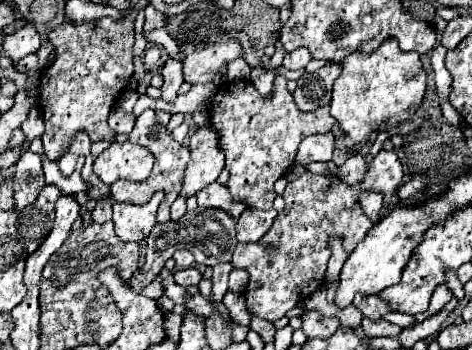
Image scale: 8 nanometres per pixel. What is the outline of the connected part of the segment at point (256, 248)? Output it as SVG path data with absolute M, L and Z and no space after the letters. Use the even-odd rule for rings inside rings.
M380 151L370 163L370 171L366 179L350 187L342 183L338 177L322 177L306 171L298 179L290 181L284 191L286 207L274 219L270 231L256 243L238 243L234 249L232 265L250 273L248 287L244 291L246 307L250 313L276 321L286 315L294 305L302 303L308 295L312 295L322 283L326 273L326 263L330 259L330 237L342 237L344 249L350 253L358 241L366 237L370 227L374 225L360 209L358 195L362 191L380 191L384 195L384 205L398 201L398 187L402 183L402 165L394 151ZM276 249L276 255L270 251Z

